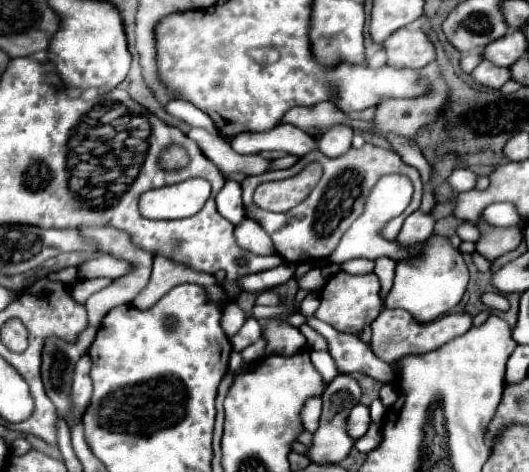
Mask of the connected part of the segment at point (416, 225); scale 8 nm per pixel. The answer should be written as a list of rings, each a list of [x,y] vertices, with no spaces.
[[[415,210],[403,224],[401,234],[397,240],[401,240],[403,244],[417,244],[427,240],[429,236],[433,236],[433,226],[435,220],[429,214],[423,214],[421,210]]]

